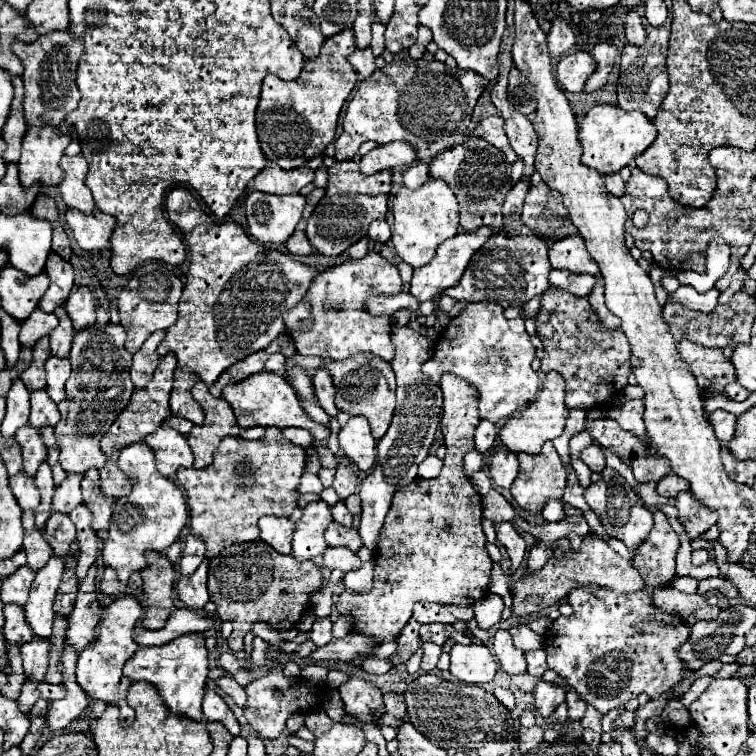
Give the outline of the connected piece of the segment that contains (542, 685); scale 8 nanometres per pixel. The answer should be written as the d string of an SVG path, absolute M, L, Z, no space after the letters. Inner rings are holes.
M539 680L535 690L535 708L537 708L537 714L547 718L549 714L555 712L555 708L565 700L565 690L555 684L555 682L545 682L545 680Z

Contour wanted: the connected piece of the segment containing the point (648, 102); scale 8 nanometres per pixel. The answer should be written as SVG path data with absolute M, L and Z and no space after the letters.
M671 12L667 16L667 22L659 28L653 28L645 22L647 30L647 42L643 46L627 44L621 54L621 76L617 82L617 94L623 110L641 110L651 120L655 118L667 90L669 90L669 76L667 76L667 46L669 46L669 28L671 28Z

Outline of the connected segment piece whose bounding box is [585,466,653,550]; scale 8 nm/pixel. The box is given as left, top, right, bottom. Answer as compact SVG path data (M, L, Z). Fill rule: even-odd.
M605 466L605 470L601 472L601 480L597 480L585 488L585 500L591 506L591 510L599 516L601 524L605 526L605 532L613 538L623 540L629 550L635 550L637 544L647 538L647 532L653 526L651 510L643 506L641 498L631 490L631 486L623 480L623 476L617 474L609 466Z

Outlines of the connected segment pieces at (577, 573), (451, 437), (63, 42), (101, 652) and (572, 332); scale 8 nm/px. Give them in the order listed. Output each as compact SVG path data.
M591 534L591 536L583 538L583 544L579 550L573 550L571 554L567 554L561 560L551 558L543 566L543 570L539 570L537 574L527 574L521 582L515 584L515 588L513 588L513 614L517 614L517 616L537 614L537 612L545 610L547 606L565 598L579 584L599 584L599 586L609 586L619 594L629 594L629 592L641 590L645 582L641 580L639 572L631 566L629 560L621 558L599 536Z
M445 374L441 378L441 390L443 390L443 416L441 416L441 432L443 432L443 444L447 446L447 456L443 460L443 470L433 480L417 478L405 488L399 488L393 496L389 514L385 518L379 548L377 548L377 564L375 564L375 576L373 576L373 588L371 592L343 592L337 600L337 610L341 614L349 612L353 614L353 628L375 638L377 644L397 638L397 634L403 630L403 626L411 618L411 610L415 602L437 602L437 604L457 604L457 606L473 606L477 600L481 600L489 590L489 578L493 562L487 554L487 538L481 528L483 510L481 510L481 496L477 488L473 486L471 478L463 472L463 456L475 448L473 432L479 424L477 414L477 390L467 384L465 380L459 380L457 376Z
M49 32L47 36L39 36L31 44L11 44L11 50L23 60L25 72L23 72L23 82L25 82L25 120L29 126L41 126L41 124L59 124L63 118L77 108L79 104L79 90L75 84L75 74L77 74L77 64L79 56L83 54L83 40L79 36L67 32Z
M123 594L121 598L111 602L107 608L103 608L103 614L101 614L103 618L97 626L95 640L79 654L79 660L77 660L79 686L95 700L103 700L107 704L117 704L121 710L123 726L125 724L129 726L135 718L135 710L127 704L127 690L129 690L131 682L127 680L127 676L123 676L123 664L137 650L135 640L133 640L133 630L135 630L135 624L141 620L143 612L145 612L145 608L131 594Z
M555 286L543 294L543 308L537 314L537 334L543 340L545 354L541 358L543 372L559 372L566 381L565 404L567 408L597 408L607 406L615 394L627 386L629 346L619 330L607 330L591 310L587 298L575 298Z

